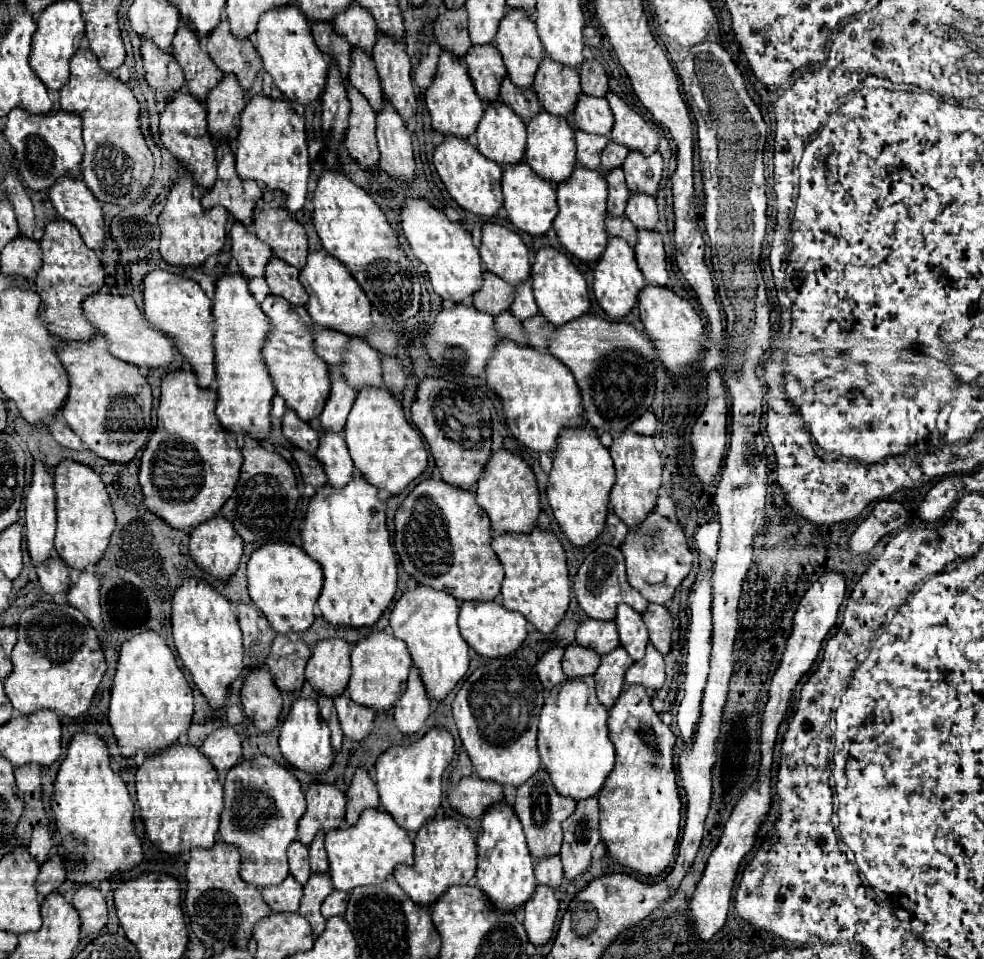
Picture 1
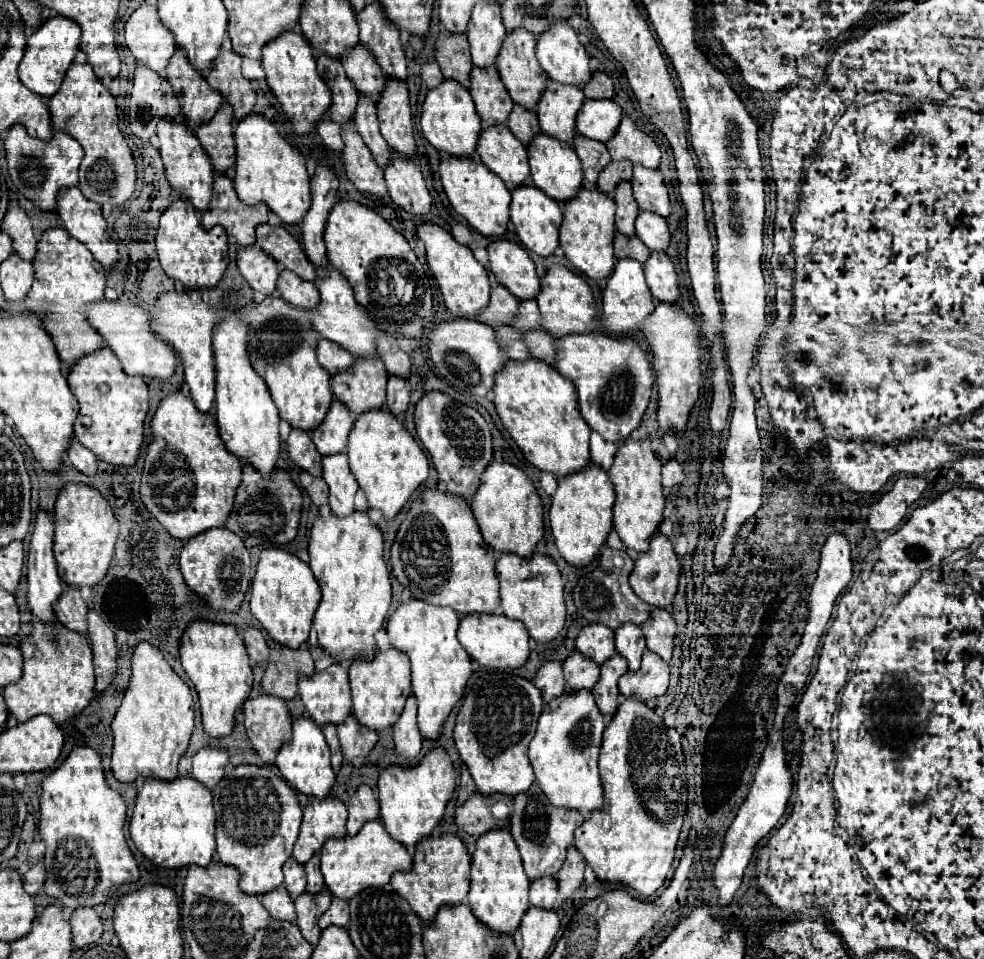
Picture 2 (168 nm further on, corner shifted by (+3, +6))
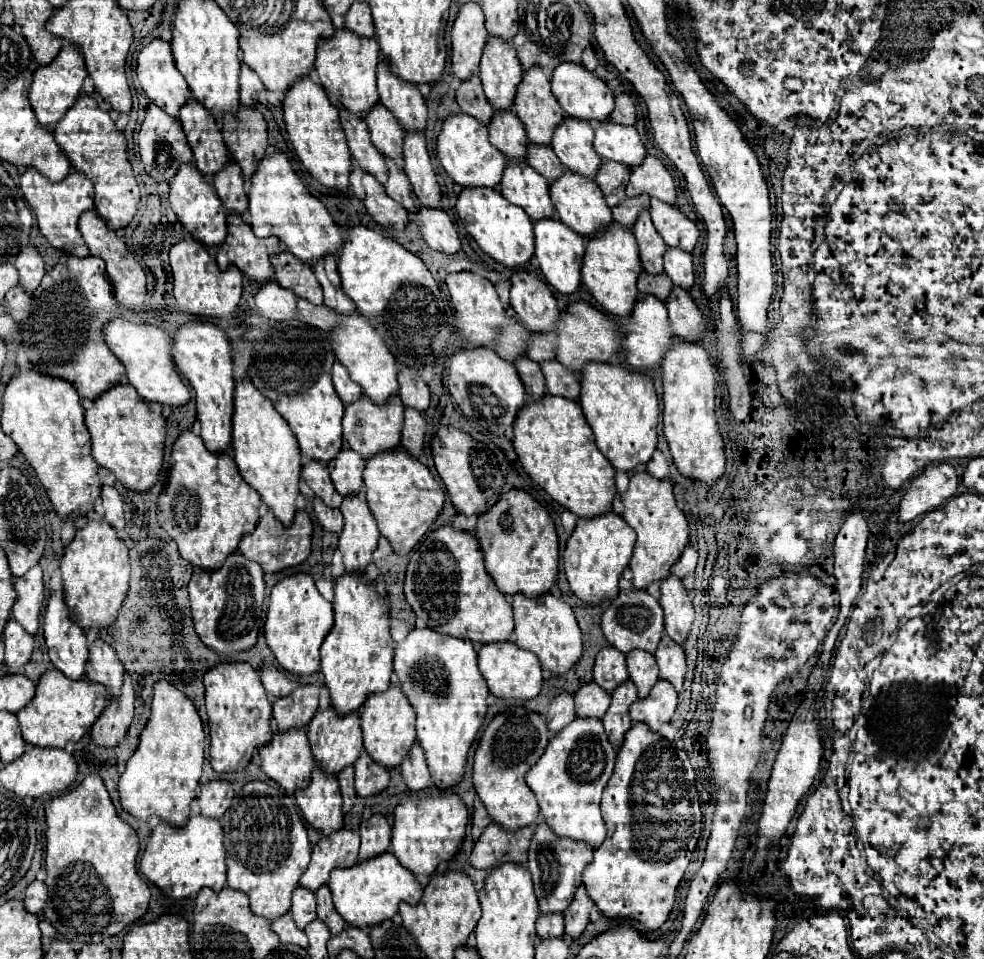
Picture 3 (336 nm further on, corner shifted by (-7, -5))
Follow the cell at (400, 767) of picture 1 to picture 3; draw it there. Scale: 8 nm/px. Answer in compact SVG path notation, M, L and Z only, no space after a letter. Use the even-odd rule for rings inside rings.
M441 792L417 800L403 800L393 812L391 850L397 860L407 866L415 876L433 874L441 860L449 860L461 848L467 818L467 806L455 792Z

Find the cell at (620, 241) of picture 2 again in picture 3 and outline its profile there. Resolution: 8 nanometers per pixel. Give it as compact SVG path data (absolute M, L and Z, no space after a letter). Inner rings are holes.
M641 272L641 276L637 278L637 288L639 294L643 292L655 292L655 296L659 296L661 300L665 300L667 292L671 292L671 278L667 278L665 272L661 274L649 274L649 272Z

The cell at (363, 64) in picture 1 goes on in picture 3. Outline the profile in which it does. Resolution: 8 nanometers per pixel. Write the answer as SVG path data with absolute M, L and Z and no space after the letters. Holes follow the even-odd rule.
M385 156L385 164L387 164L387 172L389 172L389 178L387 178L387 182L385 182L387 194L389 194L393 200L397 200L401 206L405 206L407 210L417 208L417 206L419 206L419 200L417 200L417 196L413 194L413 188L411 188L411 184L409 184L407 176L403 174L403 170L399 170L397 164L395 164L391 158L387 158L387 156Z

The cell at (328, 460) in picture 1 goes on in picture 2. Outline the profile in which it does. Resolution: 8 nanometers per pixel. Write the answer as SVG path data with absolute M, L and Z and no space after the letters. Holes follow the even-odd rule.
M347 455L323 457L323 479L329 485L329 507L337 517L345 517L355 511L355 493L359 489L353 473L349 471Z

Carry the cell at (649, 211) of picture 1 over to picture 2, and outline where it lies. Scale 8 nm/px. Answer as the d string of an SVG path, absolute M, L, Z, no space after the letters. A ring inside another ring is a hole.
M641 211L635 221L635 227L637 227L637 237L641 237L641 241L649 247L649 251L667 251L671 233L665 219L661 219L655 213Z

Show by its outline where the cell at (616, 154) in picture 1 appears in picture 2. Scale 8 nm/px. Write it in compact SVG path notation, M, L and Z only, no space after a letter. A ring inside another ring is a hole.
M619 161L619 163L609 163L609 167L599 175L597 187L601 193L613 197L617 185L621 181L631 181L633 179L633 163L631 161Z

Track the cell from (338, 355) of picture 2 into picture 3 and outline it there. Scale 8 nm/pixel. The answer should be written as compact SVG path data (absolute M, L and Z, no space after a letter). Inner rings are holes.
M339 360L333 364L333 386L335 386L339 398L341 398L345 404L347 404L349 400L357 400L357 398L363 394L363 390L359 388L359 384L355 384L355 382L349 378L347 368L343 368L343 364L341 364Z

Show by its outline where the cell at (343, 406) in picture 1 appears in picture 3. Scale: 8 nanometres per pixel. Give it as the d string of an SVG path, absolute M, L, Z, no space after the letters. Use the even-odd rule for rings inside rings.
M347 442L339 450L339 454L327 462L327 468L329 468L331 480L341 496L345 496L345 492L361 492L363 490L361 472L365 468L365 462L359 456L359 452L351 450L347 446Z

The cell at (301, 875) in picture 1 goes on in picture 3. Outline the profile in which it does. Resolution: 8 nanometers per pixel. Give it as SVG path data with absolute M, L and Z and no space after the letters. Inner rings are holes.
M297 886L293 890L291 914L293 914L293 920L299 928L305 928L311 920L315 920L317 918L317 914L315 914L315 892L311 892L303 886Z

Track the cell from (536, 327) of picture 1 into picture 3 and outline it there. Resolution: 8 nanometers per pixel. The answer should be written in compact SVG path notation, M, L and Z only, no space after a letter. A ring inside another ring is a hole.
M545 360L541 362L541 368L549 394L579 400L579 378L575 372L571 372L557 360Z

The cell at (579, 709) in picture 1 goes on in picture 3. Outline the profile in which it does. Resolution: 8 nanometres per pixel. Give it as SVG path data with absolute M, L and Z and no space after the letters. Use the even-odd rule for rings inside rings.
M575 718L567 728L549 740L545 754L527 772L527 784L535 792L545 822L557 836L587 840L597 848L605 836L607 826L601 816L601 794L613 772L615 748L609 742L603 722L599 718Z

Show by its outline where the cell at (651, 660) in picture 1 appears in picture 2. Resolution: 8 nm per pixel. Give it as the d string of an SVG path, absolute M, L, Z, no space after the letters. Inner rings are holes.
M645 651L639 671L629 671L619 679L619 693L625 697L637 697L643 703L665 695L667 687L669 665L651 651Z

